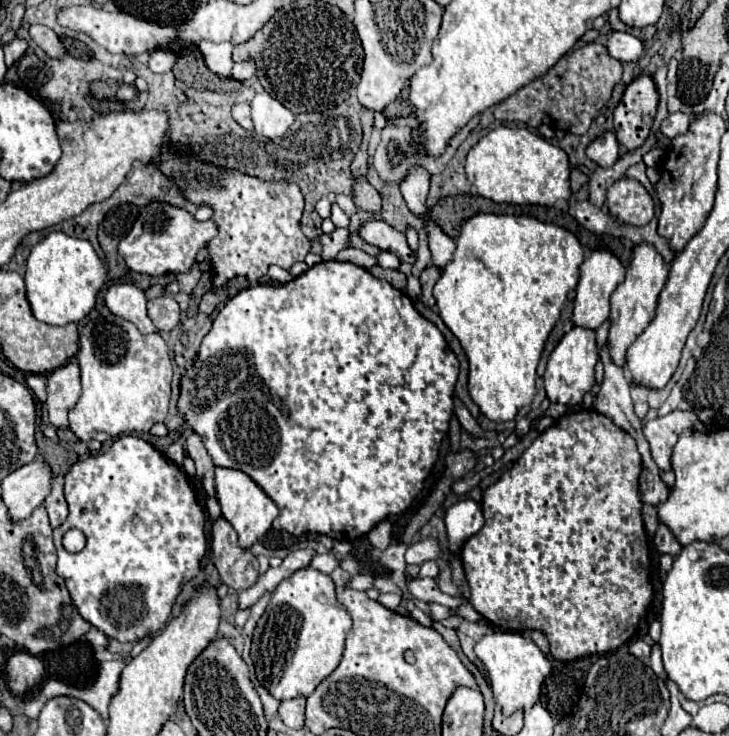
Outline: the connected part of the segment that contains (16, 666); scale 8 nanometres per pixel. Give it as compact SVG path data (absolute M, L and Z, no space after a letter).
M17 652L7 660L7 682L9 688L25 696L35 686L39 686L45 678L45 668L37 656L31 656L27 652Z

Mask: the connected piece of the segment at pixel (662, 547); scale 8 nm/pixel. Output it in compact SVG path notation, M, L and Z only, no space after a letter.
M661 522L655 536L653 536L653 546L659 554L671 554L677 556L681 552L681 544L675 540L675 534Z

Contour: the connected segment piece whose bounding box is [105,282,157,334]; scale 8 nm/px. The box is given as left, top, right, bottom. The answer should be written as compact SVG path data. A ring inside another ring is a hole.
M125 282L109 286L105 294L105 304L115 316L121 316L133 322L143 334L151 334L151 332L157 332L157 328L147 316L145 302L147 298L143 290L139 290L135 284L125 284Z

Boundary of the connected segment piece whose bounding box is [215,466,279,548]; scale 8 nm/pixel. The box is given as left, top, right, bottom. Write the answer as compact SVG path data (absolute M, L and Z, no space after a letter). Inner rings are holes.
M215 468L215 492L221 504L223 518L239 534L241 548L249 548L251 544L255 544L257 538L263 536L271 528L271 522L279 516L277 504L245 472L239 472L235 468Z

